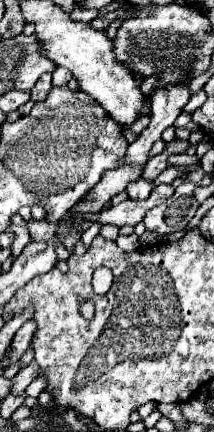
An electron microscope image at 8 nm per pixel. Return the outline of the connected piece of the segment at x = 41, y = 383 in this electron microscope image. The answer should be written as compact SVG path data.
M42 376L37 377L25 390L27 397L37 398L45 390L48 381Z

